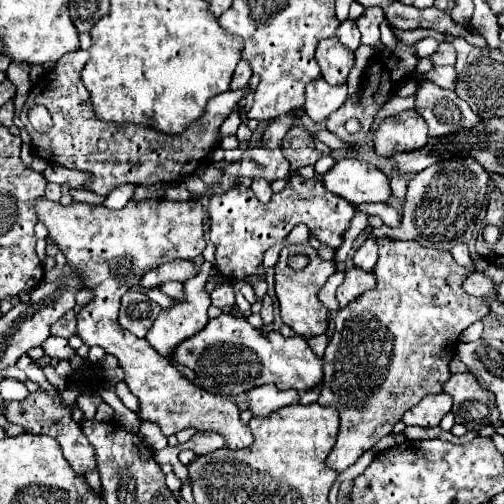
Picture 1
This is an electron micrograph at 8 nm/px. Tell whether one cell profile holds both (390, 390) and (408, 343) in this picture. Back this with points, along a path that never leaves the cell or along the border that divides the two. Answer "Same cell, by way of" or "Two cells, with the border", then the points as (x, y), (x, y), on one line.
Same cell, by way of (398, 367)

